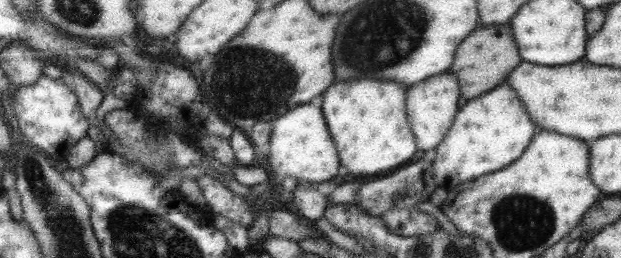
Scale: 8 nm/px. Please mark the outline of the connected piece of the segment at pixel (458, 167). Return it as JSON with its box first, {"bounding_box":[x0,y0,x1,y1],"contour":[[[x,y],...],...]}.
{"bounding_box":[432,82,538,187],"contour":[[[505,82],[467,100],[454,116],[454,124],[444,140],[436,146],[432,167],[437,187],[455,186],[508,167],[524,153],[538,130],[520,97]]]}

